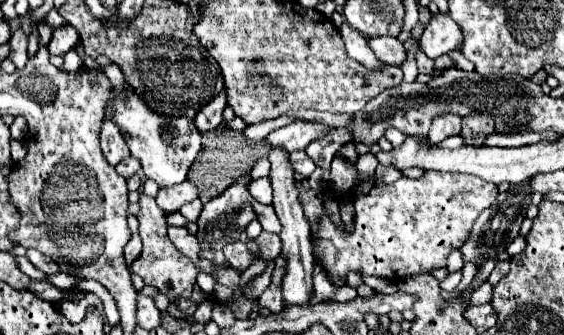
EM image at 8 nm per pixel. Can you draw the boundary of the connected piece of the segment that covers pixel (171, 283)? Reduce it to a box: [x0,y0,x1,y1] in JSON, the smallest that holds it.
[128,193,198,299]

